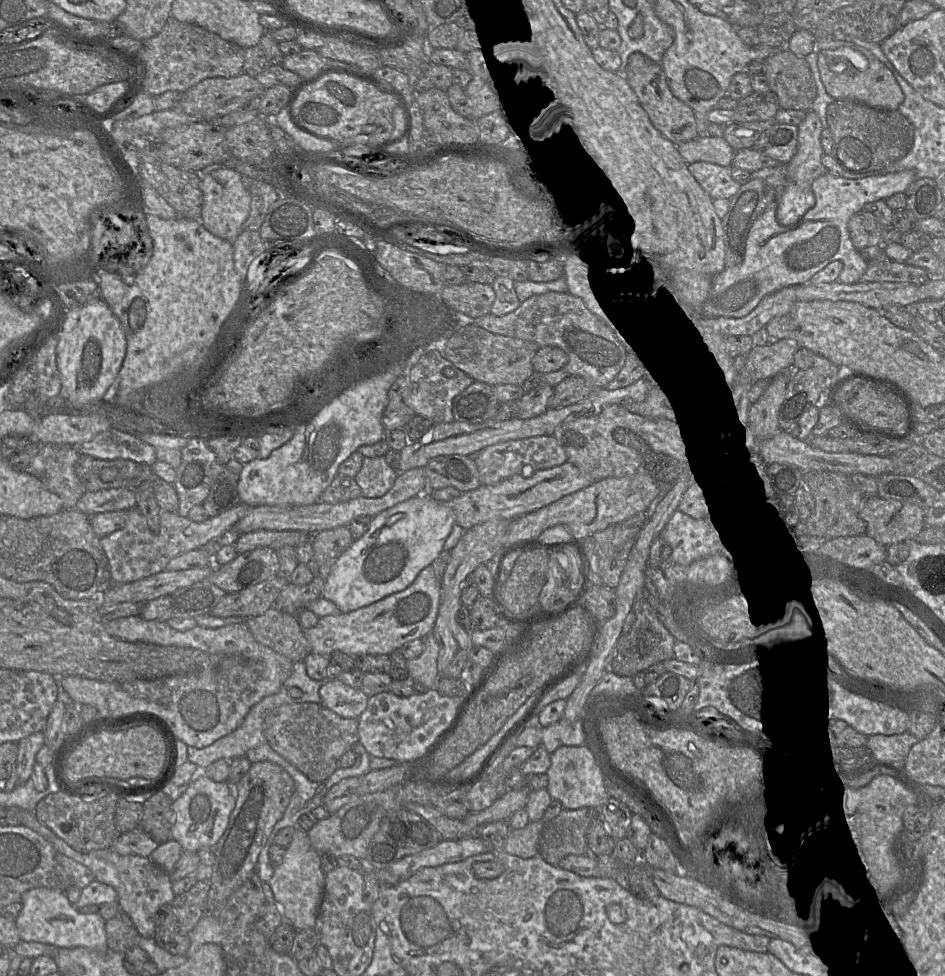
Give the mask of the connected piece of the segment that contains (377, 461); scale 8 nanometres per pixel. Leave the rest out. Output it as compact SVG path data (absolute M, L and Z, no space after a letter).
M364 457L360 471L354 477L364 498L380 498L394 485L398 471L393 469L385 457Z

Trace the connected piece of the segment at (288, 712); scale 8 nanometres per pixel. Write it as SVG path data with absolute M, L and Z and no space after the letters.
M312 702L272 709L265 717L263 732L271 748L313 782L329 778L339 768L343 753L359 742L358 719L342 718L322 704Z

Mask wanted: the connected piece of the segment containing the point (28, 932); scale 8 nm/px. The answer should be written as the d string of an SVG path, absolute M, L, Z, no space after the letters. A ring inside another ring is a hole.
M40 887L22 894L22 908L15 919L21 940L39 942L60 948L85 947L99 952L108 950L106 921L96 913L81 913L68 899L66 892Z

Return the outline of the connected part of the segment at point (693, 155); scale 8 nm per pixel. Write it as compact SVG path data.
M699 136L676 145L678 153L687 164L709 162L731 167L735 150L723 137Z

